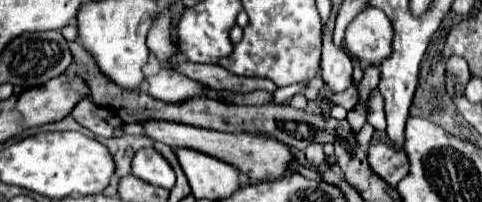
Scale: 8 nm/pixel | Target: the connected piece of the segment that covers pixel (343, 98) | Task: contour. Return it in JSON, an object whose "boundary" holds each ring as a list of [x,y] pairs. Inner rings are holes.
{"boundary":[[[351,86],[351,88],[347,88],[347,92],[335,92],[333,98],[331,98],[331,92],[329,92],[329,100],[343,106],[345,110],[351,110],[359,102],[359,96],[357,96],[355,86]]]}

